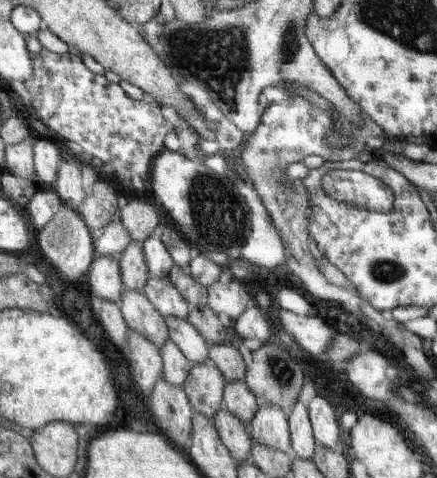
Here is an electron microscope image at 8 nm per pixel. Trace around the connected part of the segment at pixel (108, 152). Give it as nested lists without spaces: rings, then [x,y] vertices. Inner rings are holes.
[[[43,48],[38,54],[34,54],[33,77],[25,82],[25,86],[30,93],[32,107],[36,115],[46,127],[56,131],[62,141],[66,141],[69,146],[77,150],[77,159],[88,161],[88,159],[100,159],[103,164],[112,164],[112,175],[116,183],[132,185],[132,176],[138,175],[143,183],[150,177],[150,163],[158,154],[165,150],[164,138],[170,133],[172,124],[162,116],[161,105],[153,99],[150,103],[146,101],[134,101],[130,99],[120,85],[110,83],[103,75],[94,75],[88,71],[82,63],[80,56],[56,53]]]

